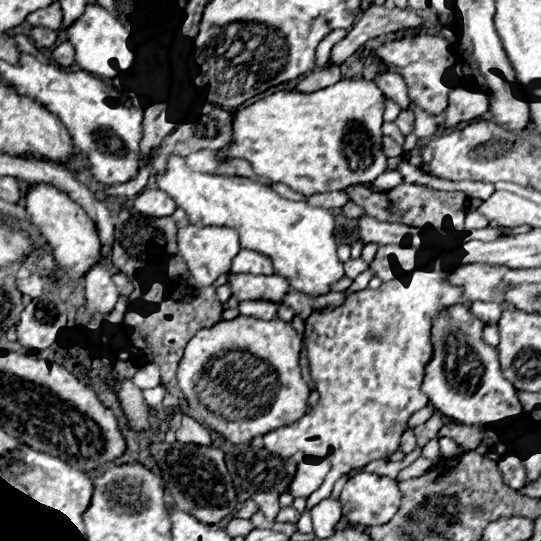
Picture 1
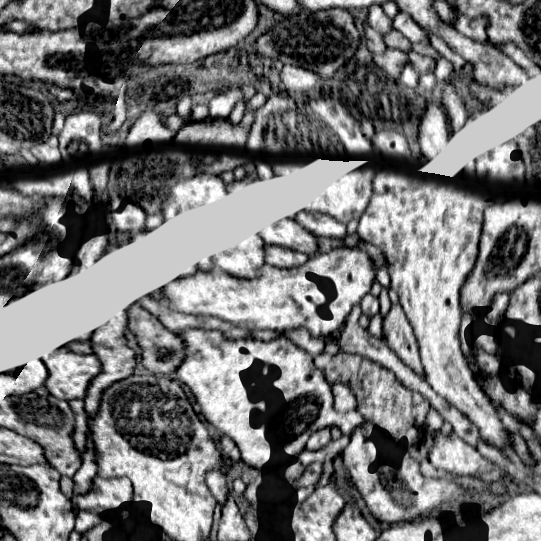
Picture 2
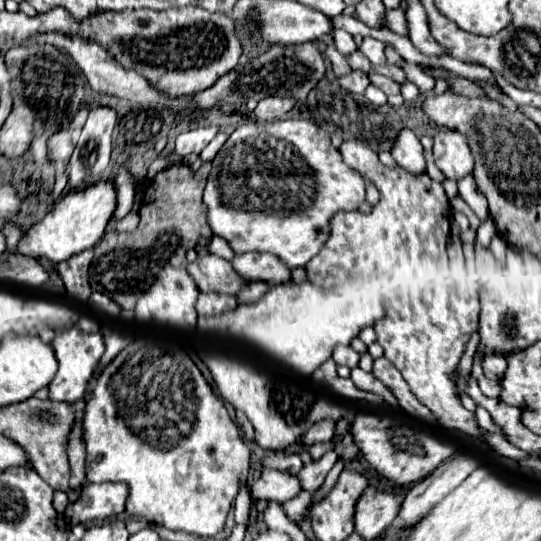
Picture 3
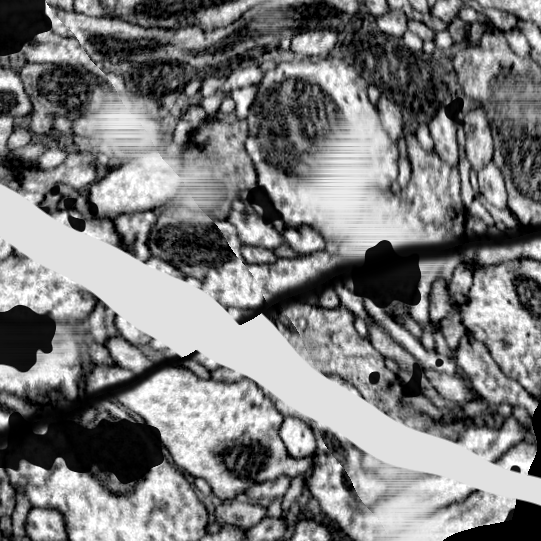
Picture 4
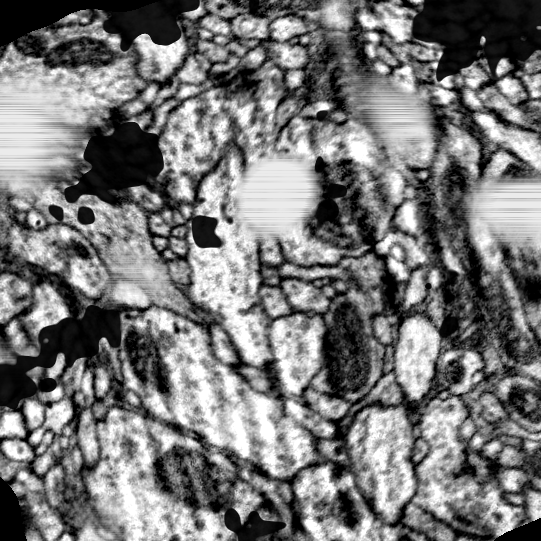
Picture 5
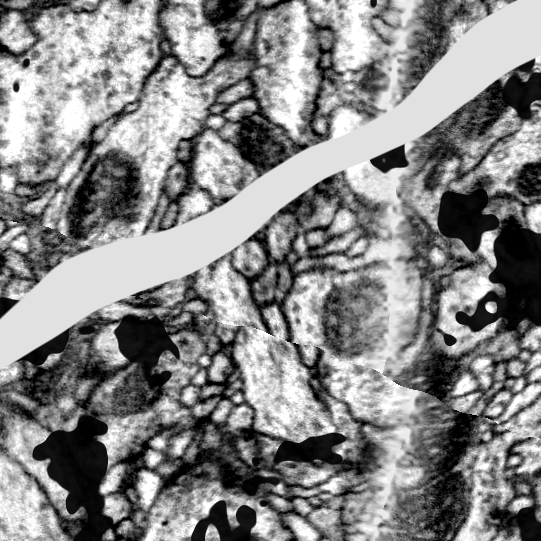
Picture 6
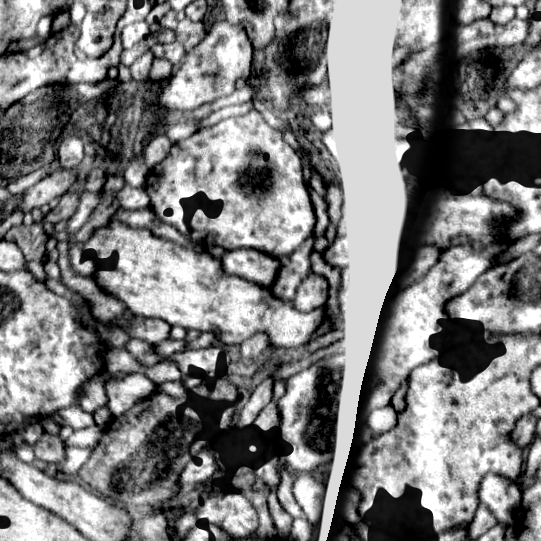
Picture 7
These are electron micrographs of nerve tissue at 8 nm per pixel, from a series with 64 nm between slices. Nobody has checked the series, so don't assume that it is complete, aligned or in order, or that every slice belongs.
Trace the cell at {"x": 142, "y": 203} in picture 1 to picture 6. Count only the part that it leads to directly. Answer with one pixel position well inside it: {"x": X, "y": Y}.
{"x": 242, "y": 108}

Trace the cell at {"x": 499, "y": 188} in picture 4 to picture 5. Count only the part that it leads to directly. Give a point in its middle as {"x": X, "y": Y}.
{"x": 245, "y": 25}

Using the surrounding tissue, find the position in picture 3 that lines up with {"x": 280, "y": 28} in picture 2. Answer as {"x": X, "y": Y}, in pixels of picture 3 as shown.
{"x": 254, "y": 67}

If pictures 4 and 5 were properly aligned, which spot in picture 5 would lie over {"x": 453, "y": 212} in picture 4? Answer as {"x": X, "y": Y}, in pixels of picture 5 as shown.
{"x": 247, "y": 78}

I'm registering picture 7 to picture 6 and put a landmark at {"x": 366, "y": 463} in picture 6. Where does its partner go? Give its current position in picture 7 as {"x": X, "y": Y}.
{"x": 101, "y": 200}

